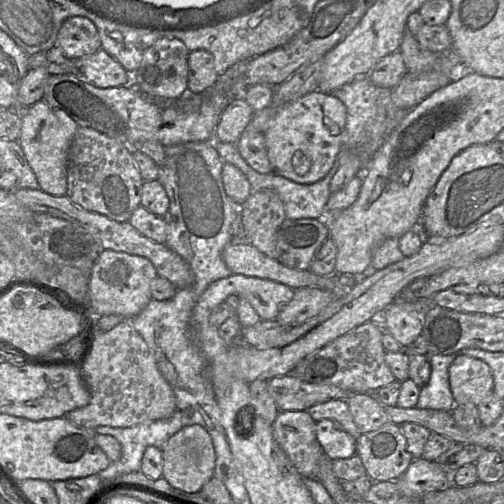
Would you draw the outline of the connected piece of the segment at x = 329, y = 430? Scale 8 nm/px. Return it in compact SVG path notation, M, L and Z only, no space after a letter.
M335 420L316 422L316 436L324 453L332 460L345 459L356 454L356 441Z

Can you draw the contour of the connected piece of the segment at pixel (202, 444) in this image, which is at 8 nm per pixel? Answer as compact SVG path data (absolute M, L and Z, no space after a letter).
M189 425L172 435L162 449L163 478L174 488L187 493L199 492L214 476L216 454L208 431L201 425Z

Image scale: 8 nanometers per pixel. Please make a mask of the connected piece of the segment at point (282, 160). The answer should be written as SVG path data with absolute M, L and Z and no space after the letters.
M318 90L282 106L263 133L273 173L302 185L323 179L342 149L346 119L343 102L330 93Z

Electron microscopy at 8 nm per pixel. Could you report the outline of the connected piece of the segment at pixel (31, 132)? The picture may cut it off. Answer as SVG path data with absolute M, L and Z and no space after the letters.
M39 101L21 113L21 132L18 139L42 191L53 196L67 193L68 152L79 126L63 110L54 109Z

